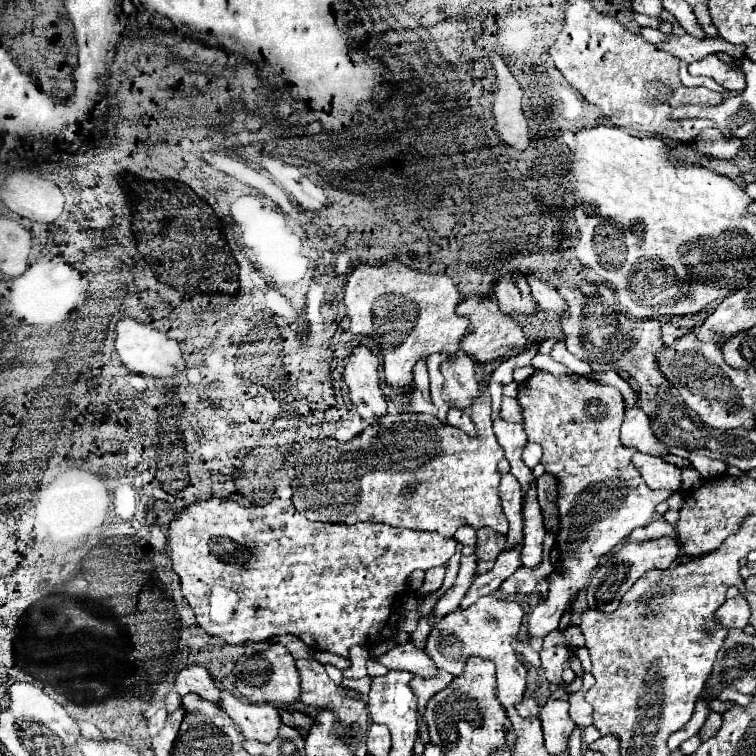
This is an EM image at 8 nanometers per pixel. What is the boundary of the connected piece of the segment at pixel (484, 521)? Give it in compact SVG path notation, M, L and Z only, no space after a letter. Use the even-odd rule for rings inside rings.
M482 393L482 401L474 405L474 437L458 427L440 423L432 415L398 411L388 413L382 423L378 421L370 427L364 427L364 431L352 443L334 443L334 439L322 439L322 443L316 443L316 439L310 439L310 443L302 443L302 451L294 455L294 481L290 481L294 491L292 503L298 513L310 521L322 523L386 523L390 527L408 527L414 531L438 531L444 537L452 537L460 525L472 525L474 529L492 527L498 533L506 533L508 521L498 495L502 475L496 469L496 463L504 457L504 451L494 439L490 413L490 395ZM326 441L332 441L330 449L336 449L338 457L314 455L326 451Z

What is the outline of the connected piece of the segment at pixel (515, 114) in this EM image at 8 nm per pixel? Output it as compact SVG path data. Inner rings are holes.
M496 55L498 59L494 63L496 69L496 81L498 81L498 97L494 99L492 105L492 113L496 119L496 127L498 127L498 135L506 145L516 147L518 151L528 147L530 141L530 123L524 115L524 89L528 89L530 83L518 83L516 77L510 73L510 69L504 65L502 57Z

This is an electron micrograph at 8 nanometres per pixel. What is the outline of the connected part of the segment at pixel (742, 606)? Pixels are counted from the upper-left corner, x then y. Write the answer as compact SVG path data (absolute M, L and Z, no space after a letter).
M738 595L734 599L726 599L726 603L718 607L714 617L716 617L716 623L720 627L726 627L728 631L744 629L750 619L750 605L742 595Z

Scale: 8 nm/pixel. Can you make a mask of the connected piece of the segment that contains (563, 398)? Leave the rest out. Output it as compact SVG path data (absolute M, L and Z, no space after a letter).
M538 371L518 387L518 401L524 409L524 431L528 435L528 441L542 445L544 455L540 463L544 465L548 475L556 477L558 483L558 567L550 573L550 595L546 595L546 599L542 599L528 617L528 633L534 639L542 639L546 633L558 629L562 613L568 609L568 603L578 597L592 571L598 567L602 555L610 553L616 545L620 545L632 529L648 525L654 519L656 505L666 501L672 491L648 489L632 463L636 449L624 447L620 443L620 425L624 421L626 407L618 389L598 385L588 377L580 375L556 379L548 371Z

